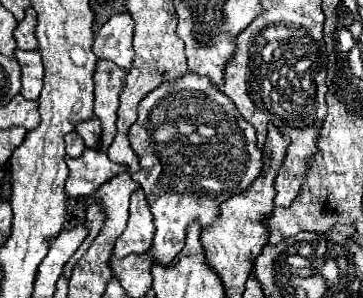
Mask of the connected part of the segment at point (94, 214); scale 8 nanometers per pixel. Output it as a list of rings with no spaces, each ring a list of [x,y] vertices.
[[[92,202],[92,204],[88,204],[88,208],[86,208],[86,222],[88,222],[88,226],[90,226],[90,234],[86,236],[86,240],[80,244],[80,248],[74,252],[74,256],[66,262],[66,266],[64,266],[64,276],[66,278],[70,278],[70,272],[72,272],[72,266],[82,258],[82,254],[88,250],[88,246],[92,244],[92,240],[98,236],[98,228],[102,226],[102,222],[98,222],[98,214],[102,214],[102,204],[100,202]]]

